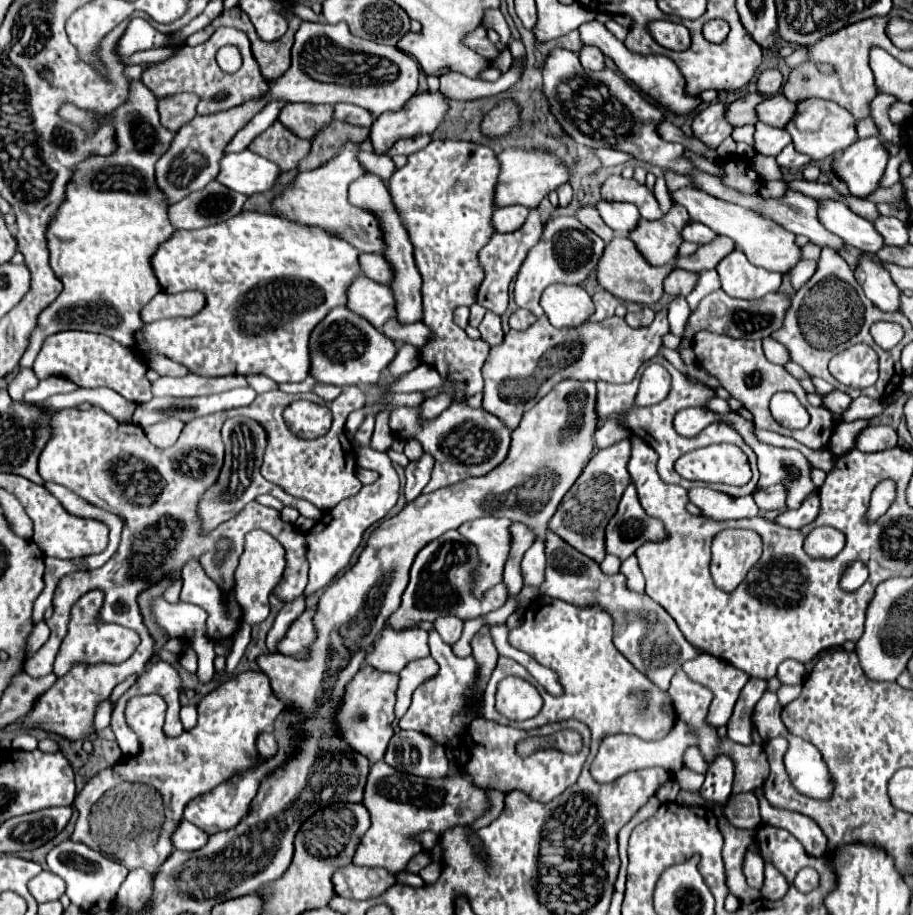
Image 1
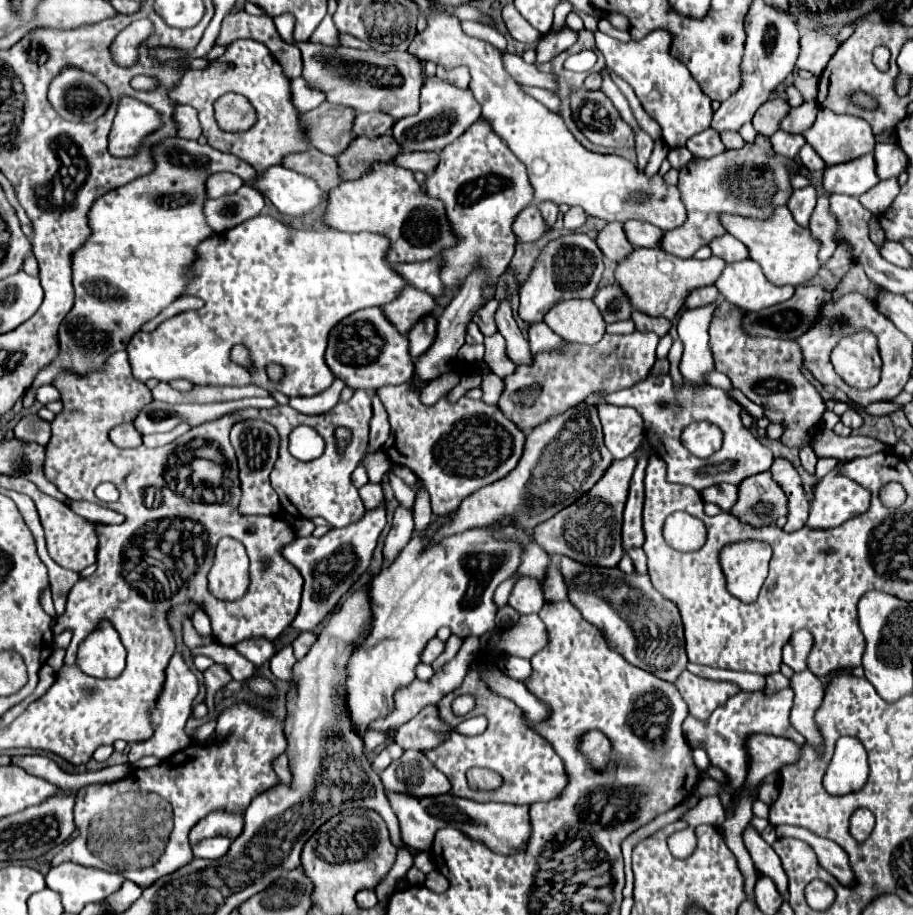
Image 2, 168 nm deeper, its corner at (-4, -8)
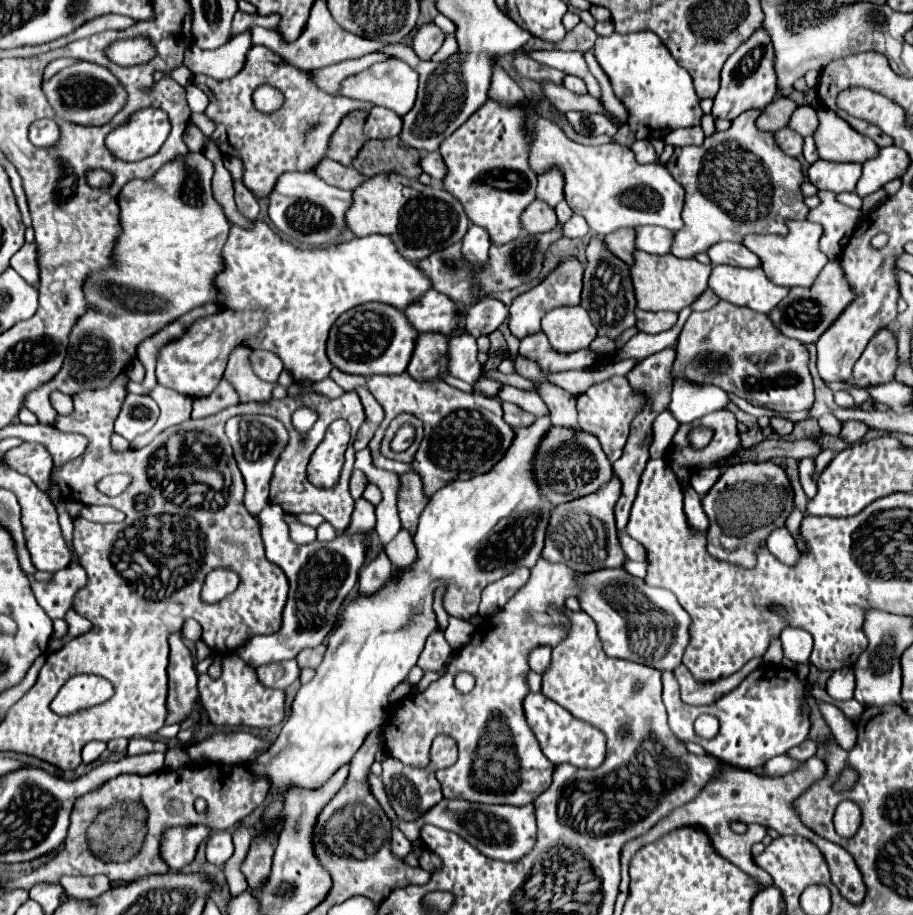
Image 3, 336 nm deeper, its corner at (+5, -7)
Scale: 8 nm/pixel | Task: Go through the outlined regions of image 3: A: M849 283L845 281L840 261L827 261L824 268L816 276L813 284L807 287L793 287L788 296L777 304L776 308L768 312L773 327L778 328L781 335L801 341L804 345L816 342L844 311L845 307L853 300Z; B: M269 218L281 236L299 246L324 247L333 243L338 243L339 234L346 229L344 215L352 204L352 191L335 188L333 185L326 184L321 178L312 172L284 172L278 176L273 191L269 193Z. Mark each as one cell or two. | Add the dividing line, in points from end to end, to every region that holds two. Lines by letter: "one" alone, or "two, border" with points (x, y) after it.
A: one
B: one

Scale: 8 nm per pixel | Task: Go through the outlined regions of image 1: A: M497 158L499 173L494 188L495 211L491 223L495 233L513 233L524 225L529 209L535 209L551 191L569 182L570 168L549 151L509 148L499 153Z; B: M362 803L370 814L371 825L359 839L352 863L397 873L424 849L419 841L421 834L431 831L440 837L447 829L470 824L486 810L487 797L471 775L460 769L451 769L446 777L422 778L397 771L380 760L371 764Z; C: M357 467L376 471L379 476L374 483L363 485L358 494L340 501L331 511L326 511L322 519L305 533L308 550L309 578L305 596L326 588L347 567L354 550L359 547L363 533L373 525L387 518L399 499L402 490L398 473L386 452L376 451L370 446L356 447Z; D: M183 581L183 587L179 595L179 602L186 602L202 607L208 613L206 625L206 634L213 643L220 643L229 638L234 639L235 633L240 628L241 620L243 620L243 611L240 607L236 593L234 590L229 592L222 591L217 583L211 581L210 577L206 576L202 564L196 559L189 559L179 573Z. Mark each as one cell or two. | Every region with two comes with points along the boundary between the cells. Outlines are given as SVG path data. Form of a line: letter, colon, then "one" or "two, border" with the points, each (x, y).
A: two, border (495, 208), (509, 204), (522, 204), (528, 209)
B: one
C: one
D: one

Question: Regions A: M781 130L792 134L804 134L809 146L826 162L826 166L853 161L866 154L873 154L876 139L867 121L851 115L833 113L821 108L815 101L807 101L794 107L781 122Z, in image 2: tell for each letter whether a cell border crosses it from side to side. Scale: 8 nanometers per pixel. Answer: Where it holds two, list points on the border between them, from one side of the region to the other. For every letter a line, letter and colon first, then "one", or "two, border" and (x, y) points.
A: two, border (820, 107), (817, 110), (813, 123), (802, 133)

